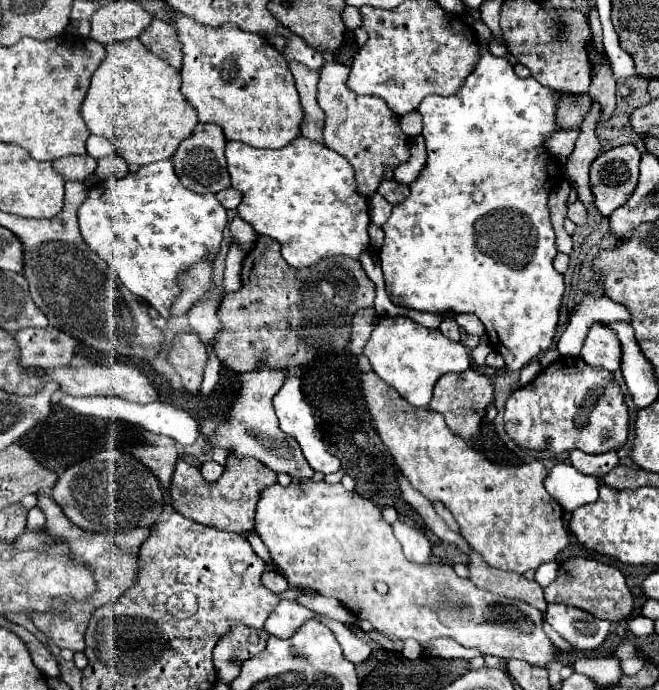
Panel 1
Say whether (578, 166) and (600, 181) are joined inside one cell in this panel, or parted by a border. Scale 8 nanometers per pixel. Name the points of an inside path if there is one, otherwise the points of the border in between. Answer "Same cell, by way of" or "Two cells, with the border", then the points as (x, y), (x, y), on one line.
Two cells, with the border (603, 151), (591, 164), (589, 184), (594, 196), (594, 205), (607, 218)

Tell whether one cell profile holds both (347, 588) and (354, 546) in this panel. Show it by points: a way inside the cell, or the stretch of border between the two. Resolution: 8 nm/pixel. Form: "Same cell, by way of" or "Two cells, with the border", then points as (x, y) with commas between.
Same cell, by way of (357, 564)

